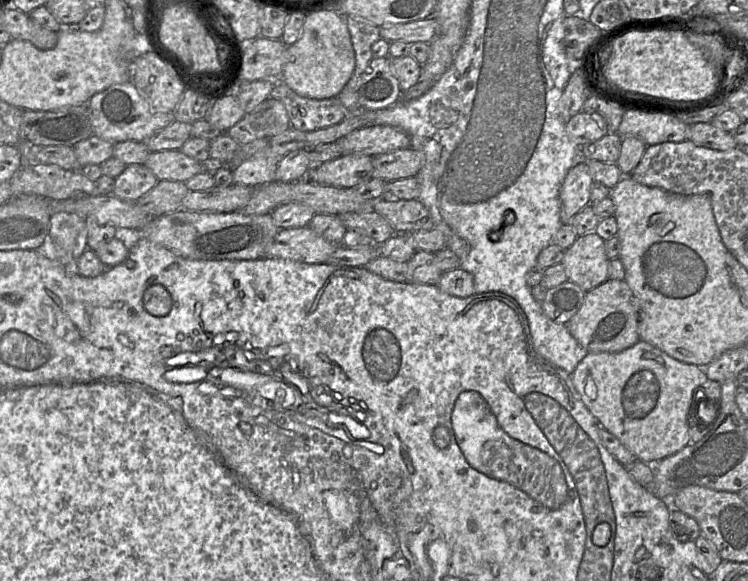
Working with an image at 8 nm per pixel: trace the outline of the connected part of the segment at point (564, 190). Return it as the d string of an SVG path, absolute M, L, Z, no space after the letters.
M580 162L569 170L560 189L563 223L570 223L575 214L591 203L593 182L585 162Z

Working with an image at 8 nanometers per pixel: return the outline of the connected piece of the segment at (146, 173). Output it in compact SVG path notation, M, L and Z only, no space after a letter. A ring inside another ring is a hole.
M144 164L128 165L126 169L115 178L114 196L124 201L135 202L149 192L159 180Z

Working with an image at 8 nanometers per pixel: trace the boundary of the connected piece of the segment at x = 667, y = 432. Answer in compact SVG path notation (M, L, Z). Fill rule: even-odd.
M641 339L620 352L588 352L571 375L582 401L600 425L647 464L655 464L690 443L689 416L696 409L695 392L704 389L701 386L708 381L704 368L672 358Z

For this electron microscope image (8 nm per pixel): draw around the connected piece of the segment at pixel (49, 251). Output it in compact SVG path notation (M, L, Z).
M67 212L52 213L48 234L39 250L67 271L76 273L77 260L87 249L84 218Z

